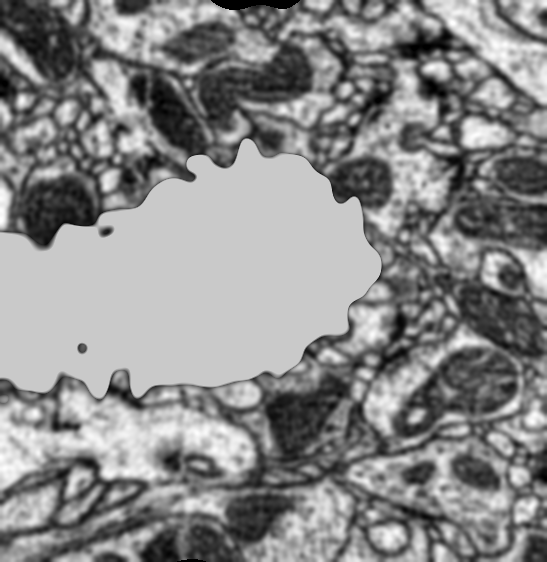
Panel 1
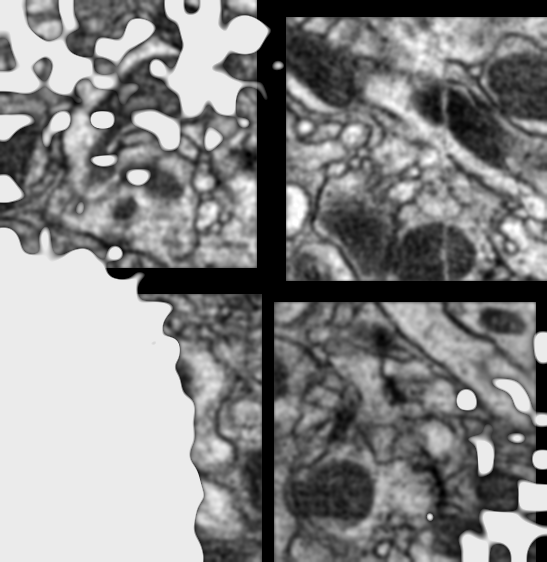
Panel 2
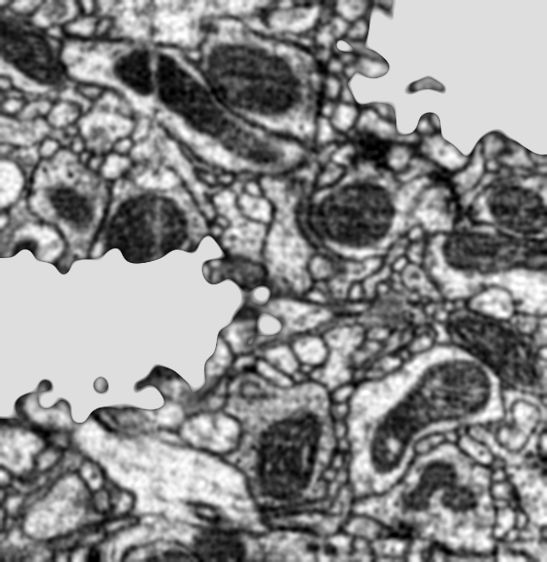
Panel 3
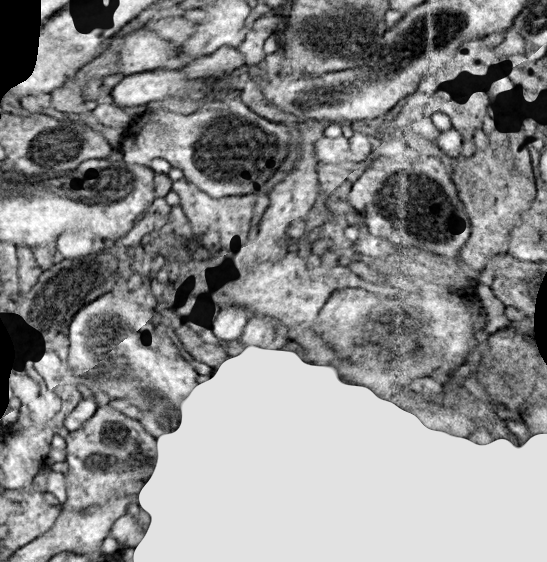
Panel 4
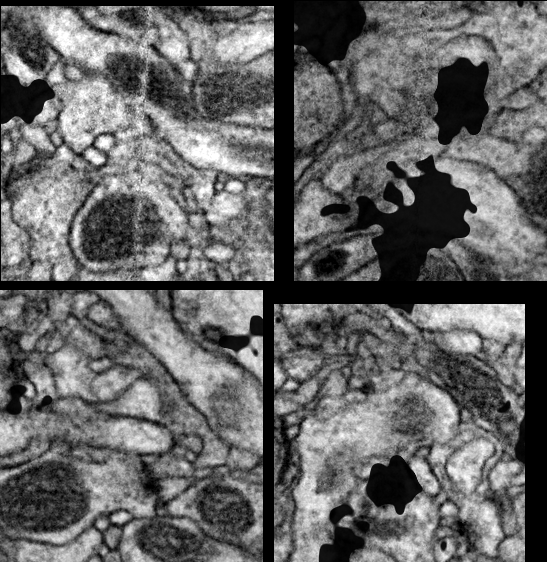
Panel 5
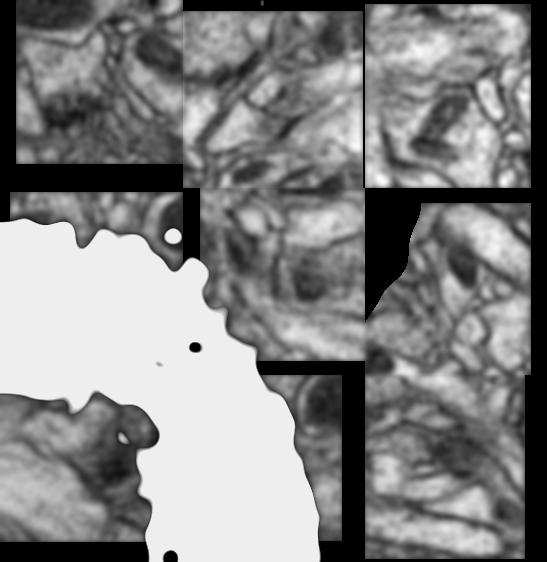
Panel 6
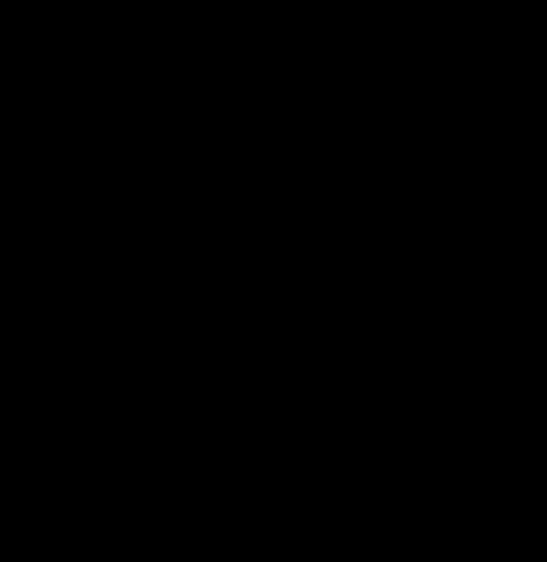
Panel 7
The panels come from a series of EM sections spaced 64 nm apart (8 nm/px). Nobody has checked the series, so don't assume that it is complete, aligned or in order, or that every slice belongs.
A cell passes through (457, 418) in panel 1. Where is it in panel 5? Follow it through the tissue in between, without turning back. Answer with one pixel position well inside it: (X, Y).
(329, 448)

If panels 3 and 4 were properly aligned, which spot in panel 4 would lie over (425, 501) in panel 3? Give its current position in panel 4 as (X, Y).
(132, 459)

